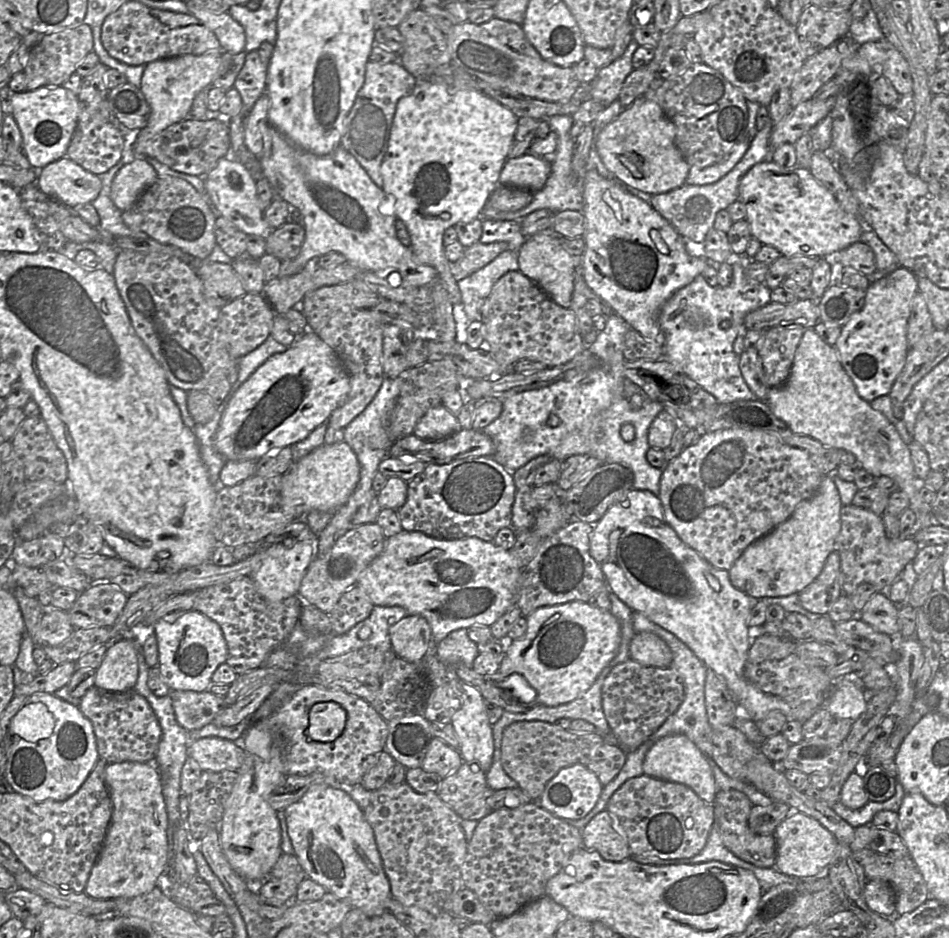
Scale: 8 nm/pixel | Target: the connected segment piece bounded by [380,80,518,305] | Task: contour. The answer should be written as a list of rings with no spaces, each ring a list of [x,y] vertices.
[[[418,80],[411,93],[397,103],[387,151],[380,168],[382,190],[387,201],[393,203],[397,220],[402,220],[408,228],[415,260],[437,271],[436,280],[444,286],[453,305],[461,304],[461,294],[444,254],[443,234],[457,223],[469,223],[481,217],[486,202],[499,185],[517,122],[518,117],[510,109],[485,94],[476,90],[453,89],[428,80]]]

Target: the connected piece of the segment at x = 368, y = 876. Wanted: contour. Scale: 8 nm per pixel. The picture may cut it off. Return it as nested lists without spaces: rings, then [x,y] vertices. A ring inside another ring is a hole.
[[[328,784],[313,785],[298,801],[289,805],[284,813],[294,855],[304,870],[306,878],[314,880],[327,892],[333,893],[352,908],[360,909],[368,916],[379,916],[387,912],[386,901],[391,897],[390,883],[383,868],[374,831],[365,818],[364,810],[347,791]]]

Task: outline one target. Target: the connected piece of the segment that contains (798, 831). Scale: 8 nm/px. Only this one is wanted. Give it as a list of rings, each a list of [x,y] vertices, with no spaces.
[[[792,811],[774,832],[776,840],[775,868],[788,876],[816,877],[829,868],[838,846],[836,838],[818,821],[798,811]]]

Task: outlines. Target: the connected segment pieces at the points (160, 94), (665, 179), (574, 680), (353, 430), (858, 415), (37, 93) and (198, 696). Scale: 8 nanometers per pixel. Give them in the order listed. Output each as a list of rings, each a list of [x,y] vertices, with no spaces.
[[[211,51],[200,55],[182,55],[152,61],[145,65],[140,89],[149,106],[150,115],[147,125],[136,132],[136,141],[147,141],[165,130],[190,117],[196,95],[209,87],[217,75],[221,64],[222,52]]]
[[[642,95],[600,131],[595,147],[617,181],[655,195],[685,184],[690,166],[676,147],[675,136],[676,126],[662,108]]]
[[[572,601],[540,607],[525,618],[526,631],[521,638],[511,642],[500,663],[498,673],[505,678],[515,673],[523,676],[536,692],[537,705],[554,707],[580,697],[614,659],[621,644],[621,629],[617,618],[610,611],[592,607],[587,602]]]
[[[385,377],[373,400],[343,429],[344,442],[350,446],[357,456],[360,465],[360,478],[347,502],[333,512],[330,522],[324,528],[326,531],[333,533],[335,541],[353,528],[352,519],[357,510],[362,505],[369,503],[377,495],[372,489],[372,481],[377,473],[380,462],[387,456],[388,450],[392,445],[386,428],[396,406],[400,387],[400,378],[391,379]]]
[[[813,328],[806,329],[801,338],[787,381],[780,387],[771,388],[765,402],[794,433],[810,436],[827,447],[849,451],[856,456],[867,472],[876,477],[887,476],[894,479],[899,490],[908,496],[909,508],[917,517],[918,514],[930,513],[931,506],[920,494],[920,482],[914,471],[908,445],[887,417],[859,396],[852,379],[842,366],[836,348],[823,341]]]
[[[60,85],[13,92],[10,97],[10,112],[22,135],[23,152],[33,167],[43,168],[66,156],[80,113],[80,102],[72,91]]]
[[[173,690],[169,695],[176,720],[187,731],[198,730],[212,723],[226,707],[225,697],[217,696],[208,690]]]

